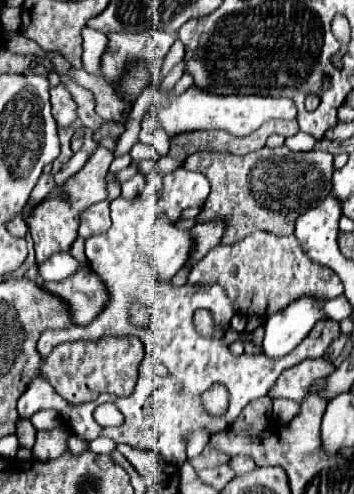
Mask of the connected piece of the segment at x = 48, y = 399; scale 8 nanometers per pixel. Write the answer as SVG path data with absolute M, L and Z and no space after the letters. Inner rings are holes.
M178 168L170 174L166 174L166 186L162 186L162 192L158 196L149 196L148 201L142 200L142 198L132 198L132 200L124 200L124 198L116 198L110 202L110 218L112 218L112 226L106 234L102 236L92 236L86 240L86 258L89 262L90 268L106 283L108 288L108 294L110 294L110 300L108 300L108 306L104 308L104 312L100 312L100 316L96 316L96 320L92 320L88 326L68 326L64 330L46 330L42 332L40 340L38 340L38 352L44 352L44 354L50 354L50 350L60 344L60 342L70 342L70 340L98 340L102 336L110 336L110 334L118 334L118 336L136 336L142 340L144 344L144 360L140 362L140 376L138 376L138 386L136 390L128 396L128 398L116 398L116 396L100 396L100 402L88 402L88 404L80 404L80 406L74 406L74 404L68 404L62 396L58 396L54 392L54 388L44 380L44 378L34 378L26 392L20 396L18 400L18 414L22 418L30 418L32 414L40 412L40 410L56 410L64 420L68 420L68 426L72 428L74 434L82 436L84 440L94 440L98 436L106 436L106 438L112 438L116 444L128 444L132 448L142 448L142 450L152 450L160 456L164 456L170 464L176 464L176 466L182 466L186 462L186 452L184 452L184 436L188 432L194 432L200 429L210 430L210 432L220 432L220 430L228 430L234 422L234 418L238 418L238 414L242 412L242 408L254 400L254 398L260 398L260 396L266 396L268 390L274 386L276 378L290 366L296 366L300 360L306 360L306 358L320 358L324 354L324 350L328 348L328 344L338 338L338 322L334 320L322 320L314 326L314 330L306 336L306 340L296 348L292 350L292 354L288 356L282 356L280 360L272 360L272 358L266 358L266 356L248 356L248 354L242 354L242 356L234 356L230 350L228 350L228 344L224 342L224 334L228 330L228 324L232 320L232 316L236 314L236 310L232 308L232 302L228 300L224 288L220 288L218 284L200 284L200 286L174 286L172 282L162 282L156 272L152 268L152 262L144 259L143 254L145 252L139 252L140 246L144 248L144 242L142 238L148 238L148 222L154 222L158 220L154 214L162 214L168 218L168 222L174 226L180 216L182 216L182 210L184 208L190 208L190 206L198 206L198 204L204 204L206 198L210 194L210 184L206 180L206 176L202 176L200 172L188 172L184 168ZM130 298L136 298L144 308L146 312L150 312L150 320L148 326L134 326L130 324L130 314L128 314L128 306L130 306ZM196 310L208 310L212 314L212 320L214 320L214 334L204 338L196 332L194 328L194 322L192 322L192 316ZM158 364L164 366L166 372L160 372L158 370ZM214 384L222 384L226 386L228 394L230 394L230 404L228 404L228 410L226 414L222 414L220 418L214 418L210 416L204 406L202 406L202 394L212 388ZM102 402L114 402L118 406L118 410L124 414L124 424L118 426L118 428L102 428L96 424L94 420L94 408L100 406Z

